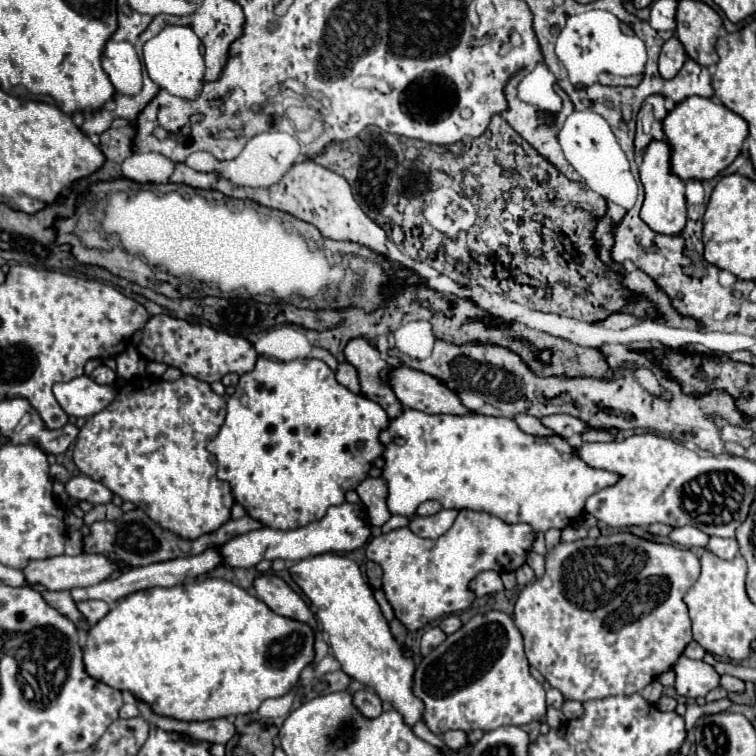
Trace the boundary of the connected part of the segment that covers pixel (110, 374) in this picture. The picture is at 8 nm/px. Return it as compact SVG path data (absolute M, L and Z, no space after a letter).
M106 365L96 367L90 377L92 377L96 383L100 383L100 385L112 385L112 383L116 381L116 373L114 373L110 367L106 367Z

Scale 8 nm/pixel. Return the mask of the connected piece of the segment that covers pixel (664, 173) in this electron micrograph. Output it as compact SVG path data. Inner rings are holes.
M652 141L642 157L640 165L640 181L644 185L644 203L640 211L640 219L656 233L662 235L680 235L686 227L686 197L684 183L670 175L670 147L666 141Z

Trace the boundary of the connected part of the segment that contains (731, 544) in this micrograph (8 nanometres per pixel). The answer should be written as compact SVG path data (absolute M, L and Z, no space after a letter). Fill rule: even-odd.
M710 537L708 549L716 553L720 559L734 559L738 555L738 541L736 539L722 539L722 537Z

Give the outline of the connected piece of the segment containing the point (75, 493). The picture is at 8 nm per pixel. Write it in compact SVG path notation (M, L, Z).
M78 475L78 477L68 479L66 493L72 499L82 499L82 501L88 501L92 505L110 503L110 499L112 499L112 491L108 487L104 487L102 483L90 479L86 475Z

